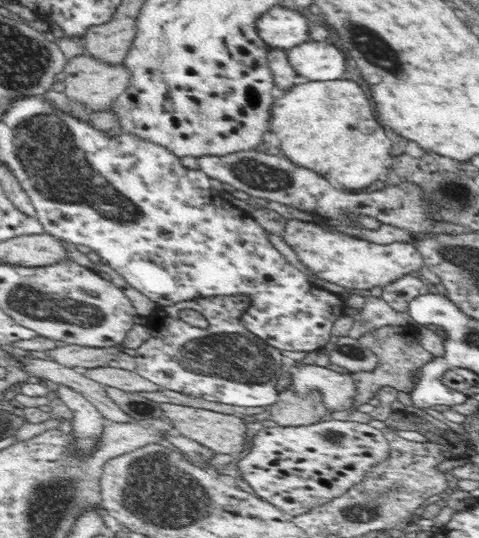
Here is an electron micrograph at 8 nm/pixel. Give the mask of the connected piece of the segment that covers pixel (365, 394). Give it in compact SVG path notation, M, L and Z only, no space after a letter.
M415 323L405 326L382 326L361 335L362 337L358 340L361 350L368 348L374 352L378 358L378 365L374 371L353 374L357 394L351 401L351 407L356 409L360 405L370 402L380 387L394 387L396 391L402 391L402 393L413 391L415 388L414 373L435 359L435 356L424 349L416 339L416 326Z

